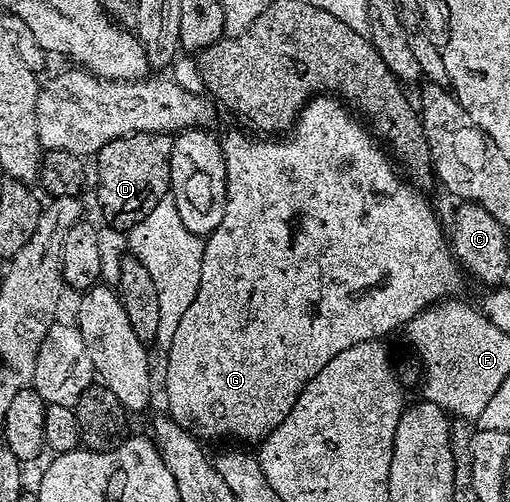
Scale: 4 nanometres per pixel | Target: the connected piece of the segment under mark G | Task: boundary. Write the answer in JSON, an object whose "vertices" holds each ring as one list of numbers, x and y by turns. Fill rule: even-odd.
{"vertices":[[327,94,310,99,303,110,301,110,301,114,298,115,296,123,293,124,291,135,294,135,294,139,285,139,289,137,257,137,261,139,252,139,251,136,244,135,241,131,233,131,229,136,224,136,221,139,221,148,223,149,223,157,225,158,225,208,223,209,223,221,219,221,217,228,204,240,205,248,203,249,203,265,201,266,201,284,197,290,195,301,191,301,191,305,187,305,187,313,183,313,183,318,179,320,179,329,175,329,175,337,170,341,167,348,169,360,165,363,165,399,169,402,168,414,176,423,180,423,186,429,201,427,201,431,205,435,238,435,241,439,260,441,266,435,271,434,281,424,283,417,287,417,287,413,291,413,291,409,295,405,299,393,303,393,303,389,315,377,315,373,319,373,319,369,323,369,323,365,327,365,327,361,331,361,331,357,343,353,343,349,351,349,351,345,384,340,386,338,384,335,391,334,396,327,404,328,421,311,432,307,434,303,458,294,457,275,459,276,459,264,454,259,452,250,447,242,443,223,441,227,436,213,433,212,432,205,421,196,424,194,414,184,402,178,398,168,395,166,394,160,387,154,386,148,382,146,377,136,373,134,372,130,342,100]]}

